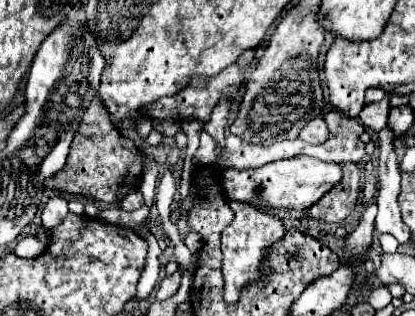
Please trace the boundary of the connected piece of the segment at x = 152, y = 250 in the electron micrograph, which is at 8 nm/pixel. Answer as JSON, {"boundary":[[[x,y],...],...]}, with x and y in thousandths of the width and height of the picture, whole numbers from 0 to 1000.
{"boundary":[[[335,734],[335,747],[359,772],[359,797],[354,797],[354,835],[349,835],[349,854],[335,880],[335,899],[330,899],[330,930],[325,930],[325,949],[349,949],[369,911],[378,905],[378,880],[383,880],[383,804],[388,804],[388,785],[383,785],[383,766],[378,753],[364,741],[364,734]]]}

